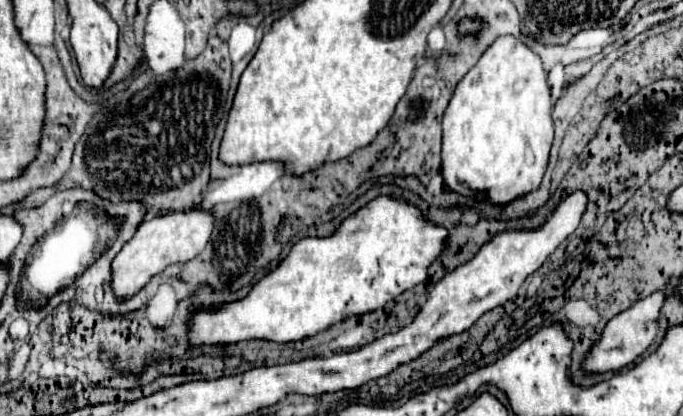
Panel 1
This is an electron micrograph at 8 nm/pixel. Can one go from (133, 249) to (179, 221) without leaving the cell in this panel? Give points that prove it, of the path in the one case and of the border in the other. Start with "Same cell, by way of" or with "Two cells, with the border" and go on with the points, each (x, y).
Same cell, by way of (155, 234)

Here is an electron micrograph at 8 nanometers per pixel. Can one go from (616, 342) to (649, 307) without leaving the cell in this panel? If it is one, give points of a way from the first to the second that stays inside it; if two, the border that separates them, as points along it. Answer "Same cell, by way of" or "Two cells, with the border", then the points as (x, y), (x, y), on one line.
Same cell, by way of (617, 340)

